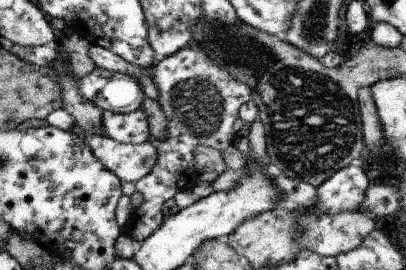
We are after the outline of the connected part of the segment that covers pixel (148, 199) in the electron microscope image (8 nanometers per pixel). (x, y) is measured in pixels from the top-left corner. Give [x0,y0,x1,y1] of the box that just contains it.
[125,40,252,245]

